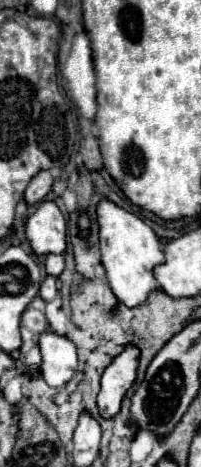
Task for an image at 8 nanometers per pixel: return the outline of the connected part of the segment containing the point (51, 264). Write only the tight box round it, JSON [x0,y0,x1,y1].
[46,255,64,277]

